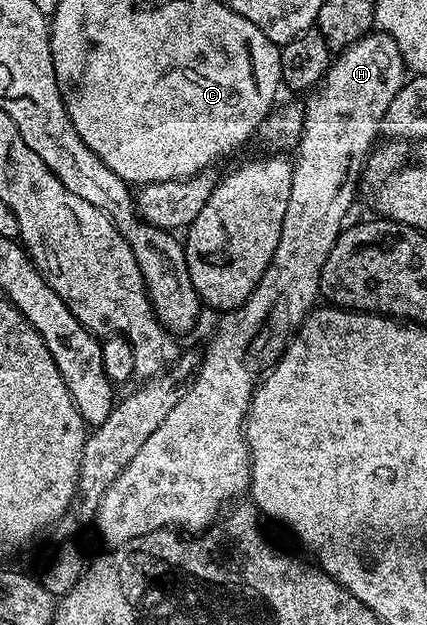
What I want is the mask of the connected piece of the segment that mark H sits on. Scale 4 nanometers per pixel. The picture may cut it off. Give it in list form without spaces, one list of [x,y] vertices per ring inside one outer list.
[[[373,31],[361,37],[338,57],[341,58],[338,61],[336,58],[325,72],[325,80],[316,86],[312,94],[314,97],[303,107],[301,139],[295,146],[297,157],[293,161],[287,215],[283,215],[283,227],[279,243],[275,247],[275,255],[267,271],[263,271],[249,300],[222,316],[225,318],[217,325],[217,334],[205,353],[205,362],[202,365],[200,362],[199,372],[192,378],[188,386],[190,389],[186,388],[179,403],[175,403],[175,411],[171,411],[171,415],[167,415],[167,419],[159,423],[155,435],[151,435],[151,439],[147,439],[147,443],[139,447],[135,459],[131,459],[119,479],[115,479],[111,487],[107,487],[107,495],[103,495],[95,518],[95,530],[106,541],[106,546],[116,547],[131,539],[139,539],[151,531],[170,527],[196,535],[210,528],[222,516],[226,506],[236,502],[240,498],[237,496],[241,492],[244,494],[249,488],[251,462],[249,444],[245,442],[244,423],[249,416],[249,405],[253,401],[255,380],[253,381],[252,371],[245,366],[245,356],[248,355],[253,340],[260,335],[265,321],[285,321],[289,331],[293,331],[318,304],[323,263],[327,263],[327,255],[331,255],[331,247],[335,247],[337,236],[346,224],[345,216],[353,205],[353,193],[355,197],[358,192],[361,171],[378,140],[383,115],[387,115],[387,107],[391,107],[391,101],[407,80],[407,66],[403,55],[395,39],[383,32]]]

